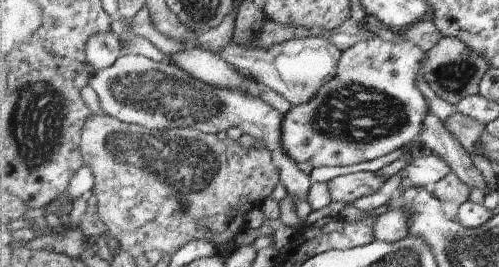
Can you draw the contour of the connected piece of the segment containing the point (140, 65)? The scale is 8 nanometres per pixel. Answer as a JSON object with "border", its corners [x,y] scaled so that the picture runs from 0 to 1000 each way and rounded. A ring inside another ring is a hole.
{"border":[[[255,206],[224,251],[188,266],[180,315],[202,367],[204,416],[259,464],[285,464],[285,476],[323,487],[387,476],[427,506],[483,476],[491,502],[527,528],[529,547],[545,569],[547,607],[561,644],[561,682],[585,742],[595,813],[611,831],[627,790],[615,753],[615,655],[595,629],[595,607],[579,592],[565,551],[569,431],[513,348],[421,318],[343,232],[285,206]]]}

